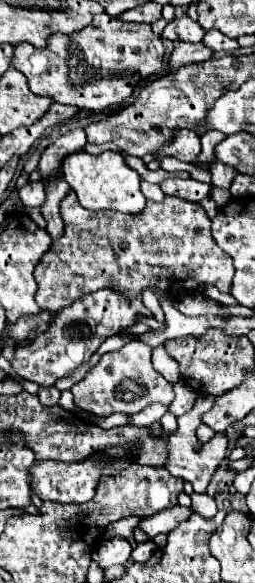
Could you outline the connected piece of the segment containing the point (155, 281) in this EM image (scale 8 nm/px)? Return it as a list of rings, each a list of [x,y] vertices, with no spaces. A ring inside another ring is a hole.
[[[68,191],[68,195],[61,202],[60,214],[64,222],[64,235],[62,239],[56,239],[52,243],[50,251],[34,269],[34,277],[38,281],[36,303],[40,305],[40,309],[58,311],[64,305],[72,305],[76,297],[104,287],[124,289],[124,293],[142,293],[146,287],[150,287],[156,295],[176,299],[184,291],[198,291],[206,285],[216,285],[222,293],[228,293],[228,285],[232,285],[232,259],[216,245],[210,233],[210,219],[198,203],[180,201],[180,197],[164,197],[160,203],[148,199],[144,211],[140,213],[96,215],[80,205],[76,193]]]

